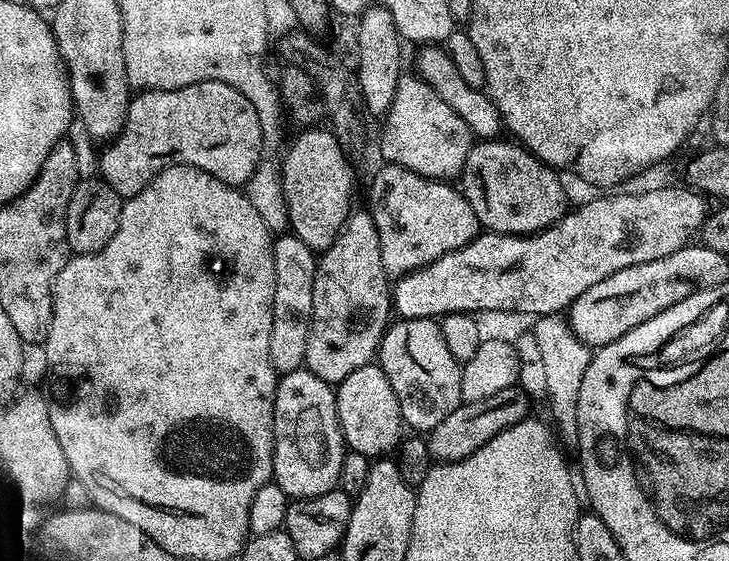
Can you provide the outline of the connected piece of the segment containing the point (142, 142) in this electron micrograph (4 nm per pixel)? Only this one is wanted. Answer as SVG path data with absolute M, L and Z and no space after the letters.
M194 82L174 90L137 91L129 99L126 122L115 140L99 153L99 179L108 183L120 197L138 194L163 170L172 164L194 166L206 170L214 178L233 186L244 186L265 155L262 126L258 126L258 113L246 94L238 94L226 82Z

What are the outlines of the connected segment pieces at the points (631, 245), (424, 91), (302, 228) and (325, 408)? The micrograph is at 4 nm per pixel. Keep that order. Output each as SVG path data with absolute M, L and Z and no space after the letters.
M683 187L652 188L649 192L628 192L625 196L600 194L597 200L588 200L581 208L573 207L564 213L563 218L559 222L551 224L549 228L543 228L540 232L534 232L530 236L504 236L501 232L485 231L483 234L475 236L466 246L462 246L450 254L442 254L442 258L438 258L418 270L408 272L404 276L399 277L390 292L395 315L405 320L409 320L410 318L426 318L430 320L433 318L443 318L451 314L451 312L475 314L486 310L522 311L526 314L534 314L537 318L563 313L565 310L571 308L573 302L579 296L586 294L586 290L590 290L590 286L595 286L597 282L602 282L602 278L610 278L610 274L618 274L618 270L626 270L626 266L638 266L642 262L654 262L654 258L666 258L670 254L674 254L674 250L682 250L683 248L689 247L691 240L688 239L691 236L693 239L699 233L700 228L704 225L704 220L708 217L710 204L707 204L709 201L701 193L693 190L691 187Z
M415 74L401 75L398 82L398 90L394 90L394 102L390 106L388 115L383 117L384 129L380 132L380 152L383 159L389 164L397 164L406 170L410 170L419 176L425 176L427 180L443 180L452 182L459 177L462 169L466 166L466 154L470 154L474 137L466 122L430 90L430 86Z
M312 128L302 133L292 145L289 143L288 153L280 164L288 207L288 228L291 235L302 238L302 242L317 254L327 250L344 229L344 223L354 211L352 191L356 188L353 161L349 160L342 146L338 146L335 134L321 128Z
M305 367L296 372L285 372L276 381L276 399L272 402L272 409L274 483L292 500L305 500L333 491L340 482L342 458L346 451L333 385Z

